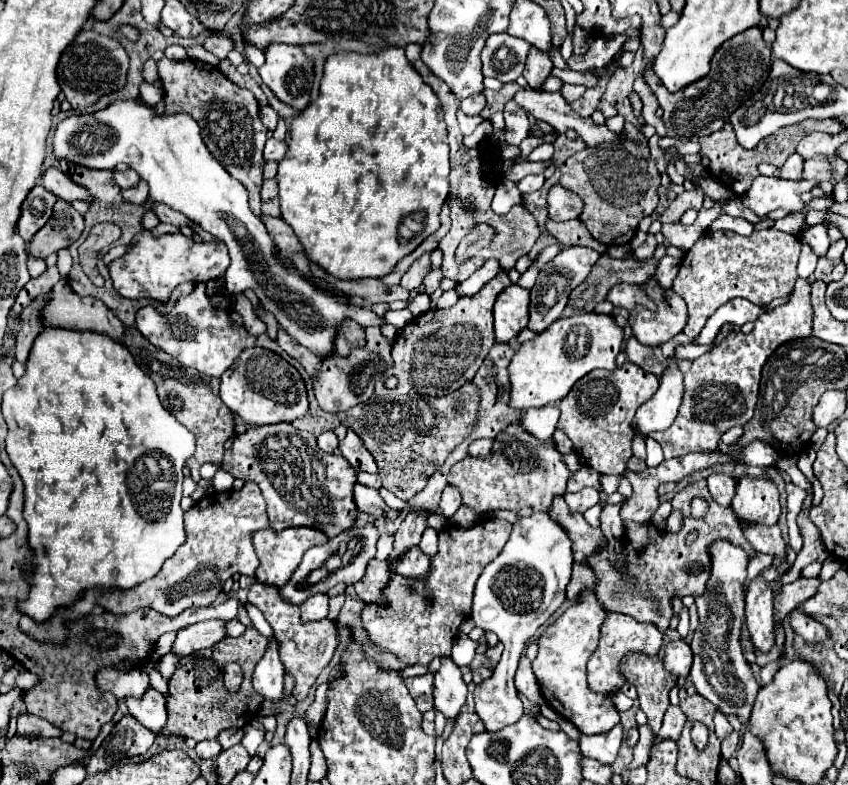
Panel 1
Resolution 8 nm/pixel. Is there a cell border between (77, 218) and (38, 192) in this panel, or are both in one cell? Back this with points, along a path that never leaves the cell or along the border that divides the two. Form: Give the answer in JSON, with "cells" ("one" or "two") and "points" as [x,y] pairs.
{"cells":"two","points":[[27,243],[49,221],[58,199]]}

